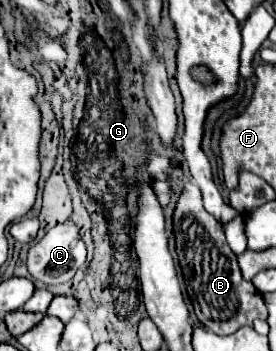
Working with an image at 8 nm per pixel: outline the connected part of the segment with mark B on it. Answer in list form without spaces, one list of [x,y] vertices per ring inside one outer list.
[[[194,183],[184,185],[172,215],[172,223],[178,263],[182,267],[186,291],[198,321],[216,335],[232,335],[240,327],[252,325],[252,321],[258,317],[260,295],[250,281],[242,279],[236,255],[228,249],[224,227],[204,209],[200,189]]]

